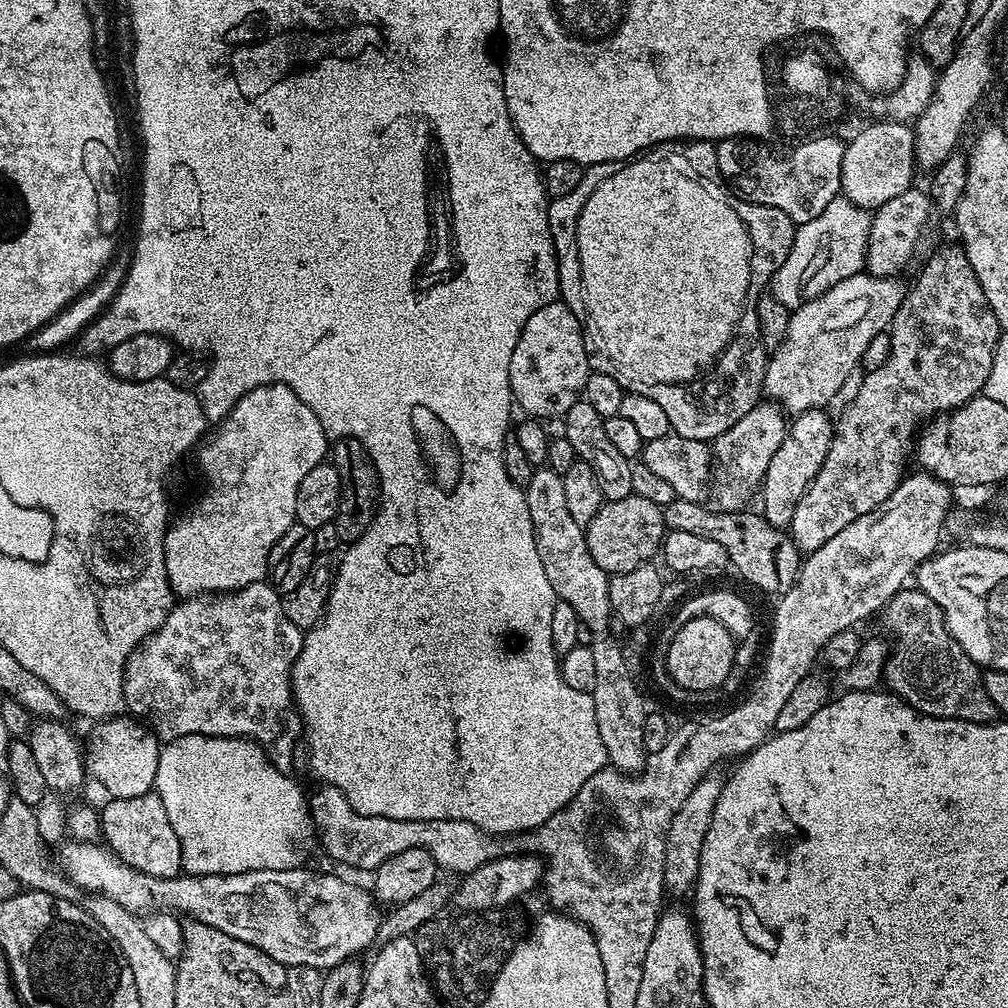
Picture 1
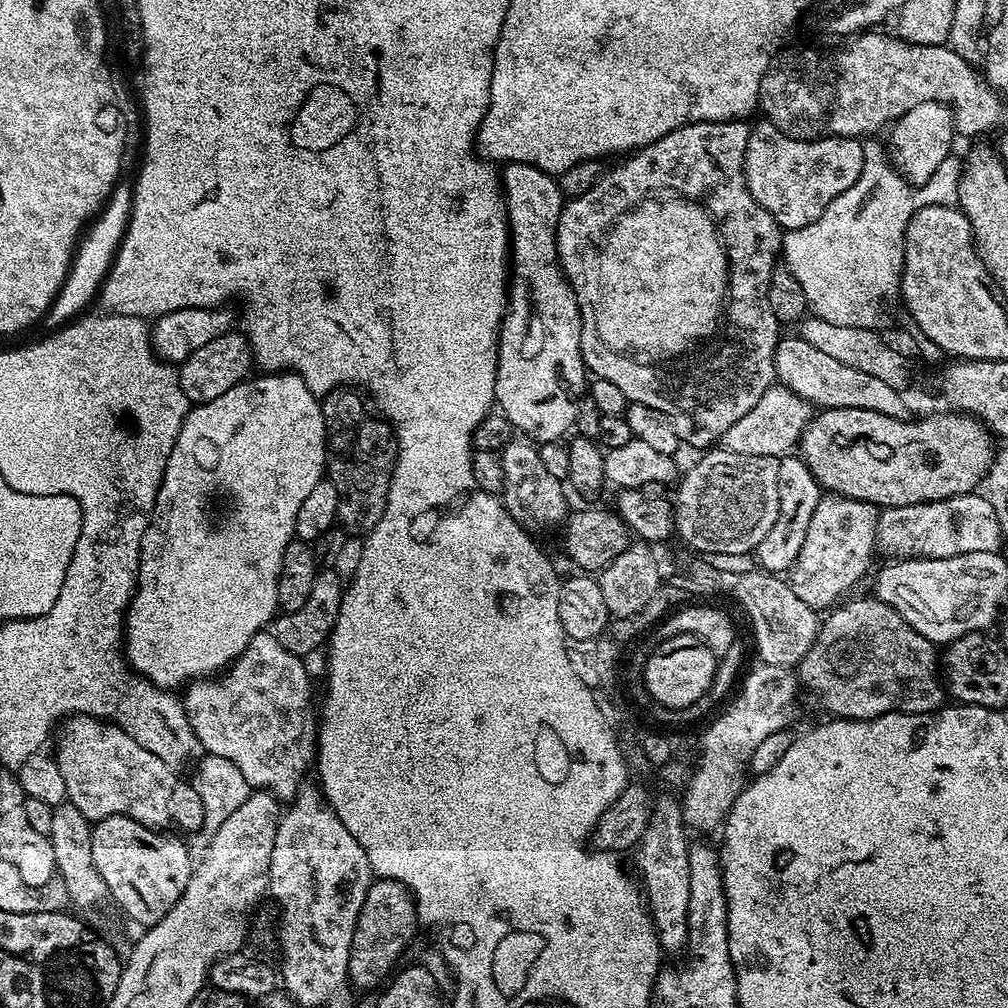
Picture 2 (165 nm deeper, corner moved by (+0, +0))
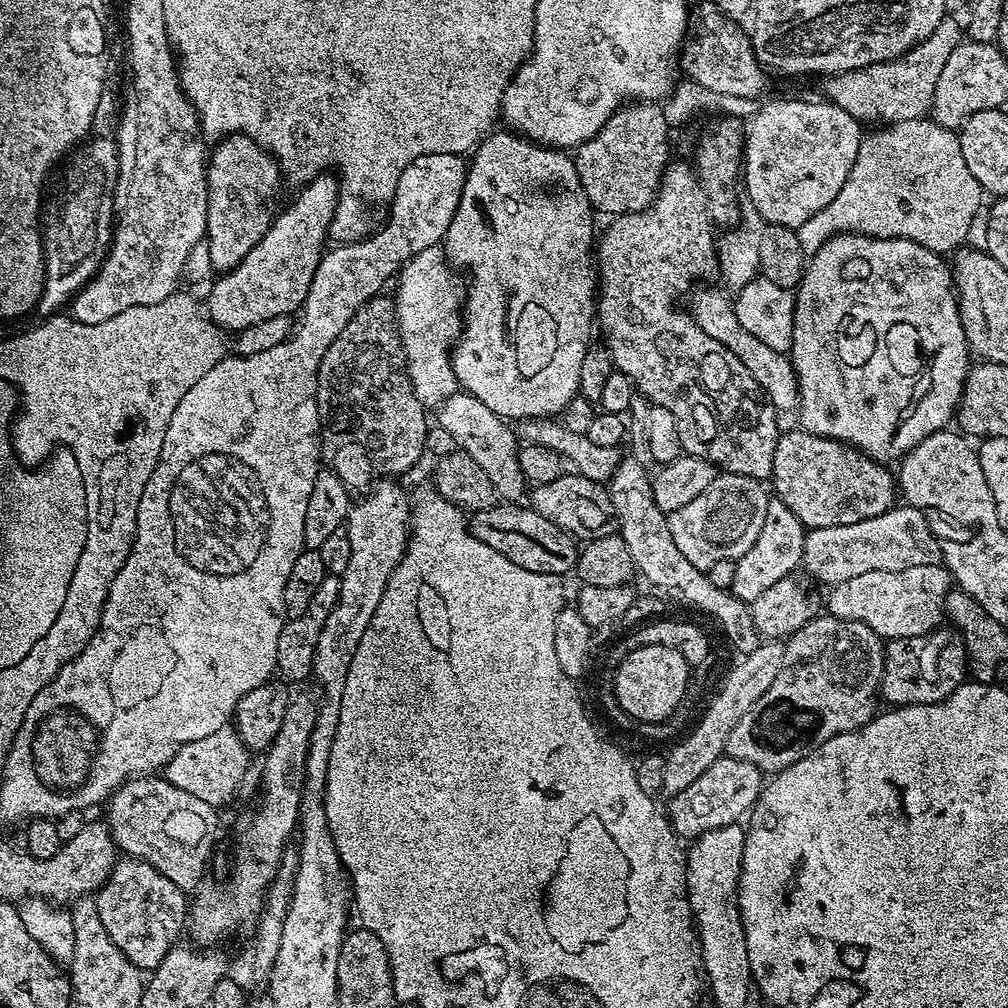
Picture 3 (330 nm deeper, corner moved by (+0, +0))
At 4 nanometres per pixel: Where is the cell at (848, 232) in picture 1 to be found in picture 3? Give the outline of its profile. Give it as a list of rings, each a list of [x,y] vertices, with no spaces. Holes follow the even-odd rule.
[[[919,118],[889,124],[869,131],[860,141],[860,152],[850,174],[840,185],[836,197],[812,217],[811,227],[821,228],[824,234],[859,234],[917,240],[922,246],[941,254],[951,253],[969,238],[968,231],[980,212],[982,189],[978,178],[970,174],[966,158],[962,158],[959,135],[944,128],[935,119]]]

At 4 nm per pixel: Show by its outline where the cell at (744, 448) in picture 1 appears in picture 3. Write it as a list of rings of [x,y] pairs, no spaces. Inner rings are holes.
[[[720,474],[702,490],[694,502],[668,516],[673,542],[684,555],[684,560],[695,568],[711,570],[718,562],[742,559],[756,545],[764,525],[769,523],[768,492],[754,477]]]

